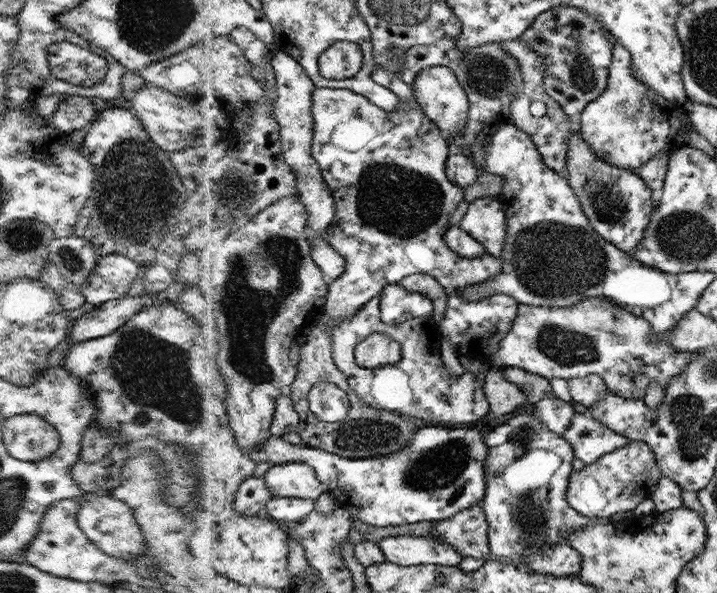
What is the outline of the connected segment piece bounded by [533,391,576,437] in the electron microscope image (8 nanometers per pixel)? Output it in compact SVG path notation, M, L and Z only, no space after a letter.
M550 391L535 402L533 413L540 420L540 424L562 437L572 424L572 416L576 414L572 405Z

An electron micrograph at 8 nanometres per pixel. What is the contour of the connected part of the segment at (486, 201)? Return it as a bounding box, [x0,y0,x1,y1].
[459,197,507,258]

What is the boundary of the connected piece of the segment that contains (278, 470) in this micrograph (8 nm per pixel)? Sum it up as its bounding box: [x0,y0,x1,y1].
[265,463,327,500]

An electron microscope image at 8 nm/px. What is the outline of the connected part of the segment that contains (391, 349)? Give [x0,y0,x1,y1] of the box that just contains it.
[356,332,402,369]

